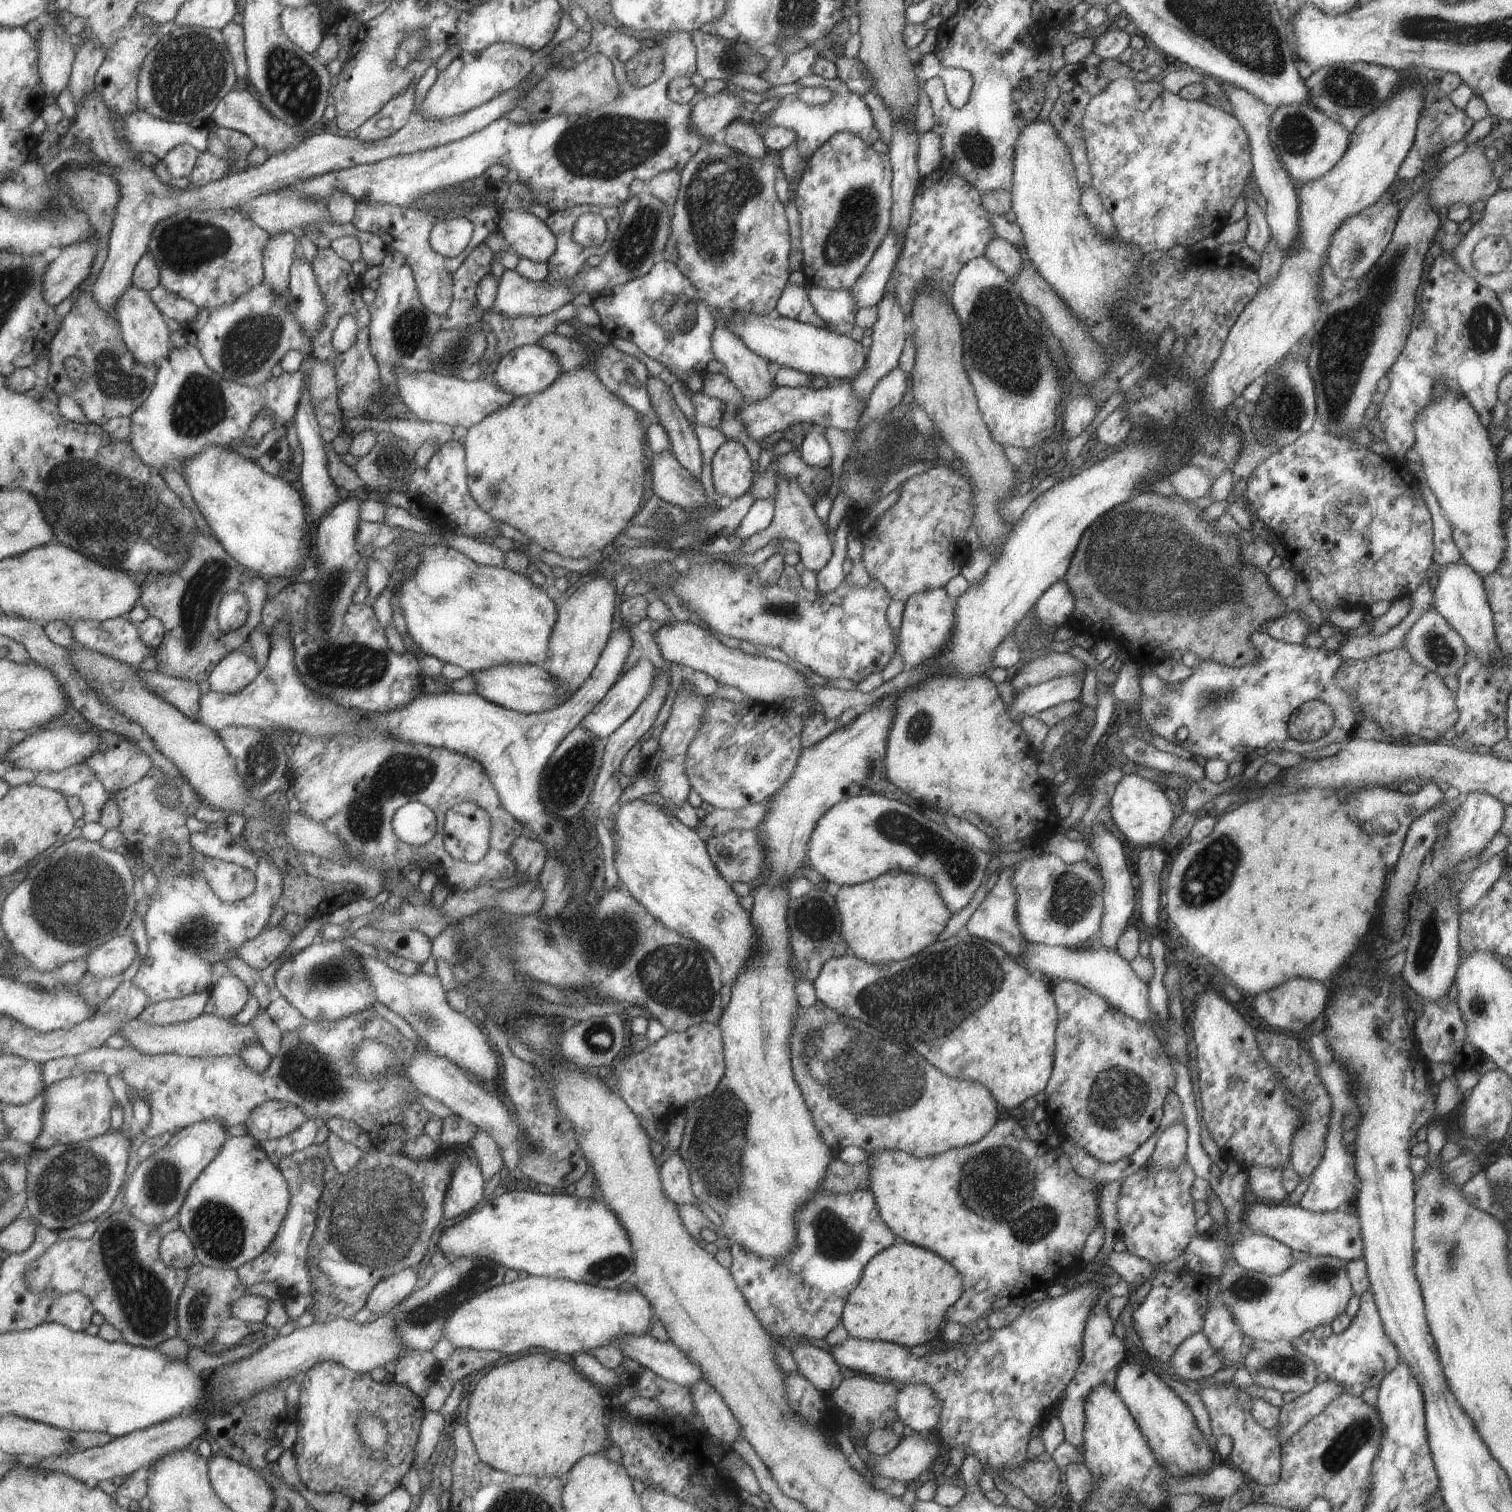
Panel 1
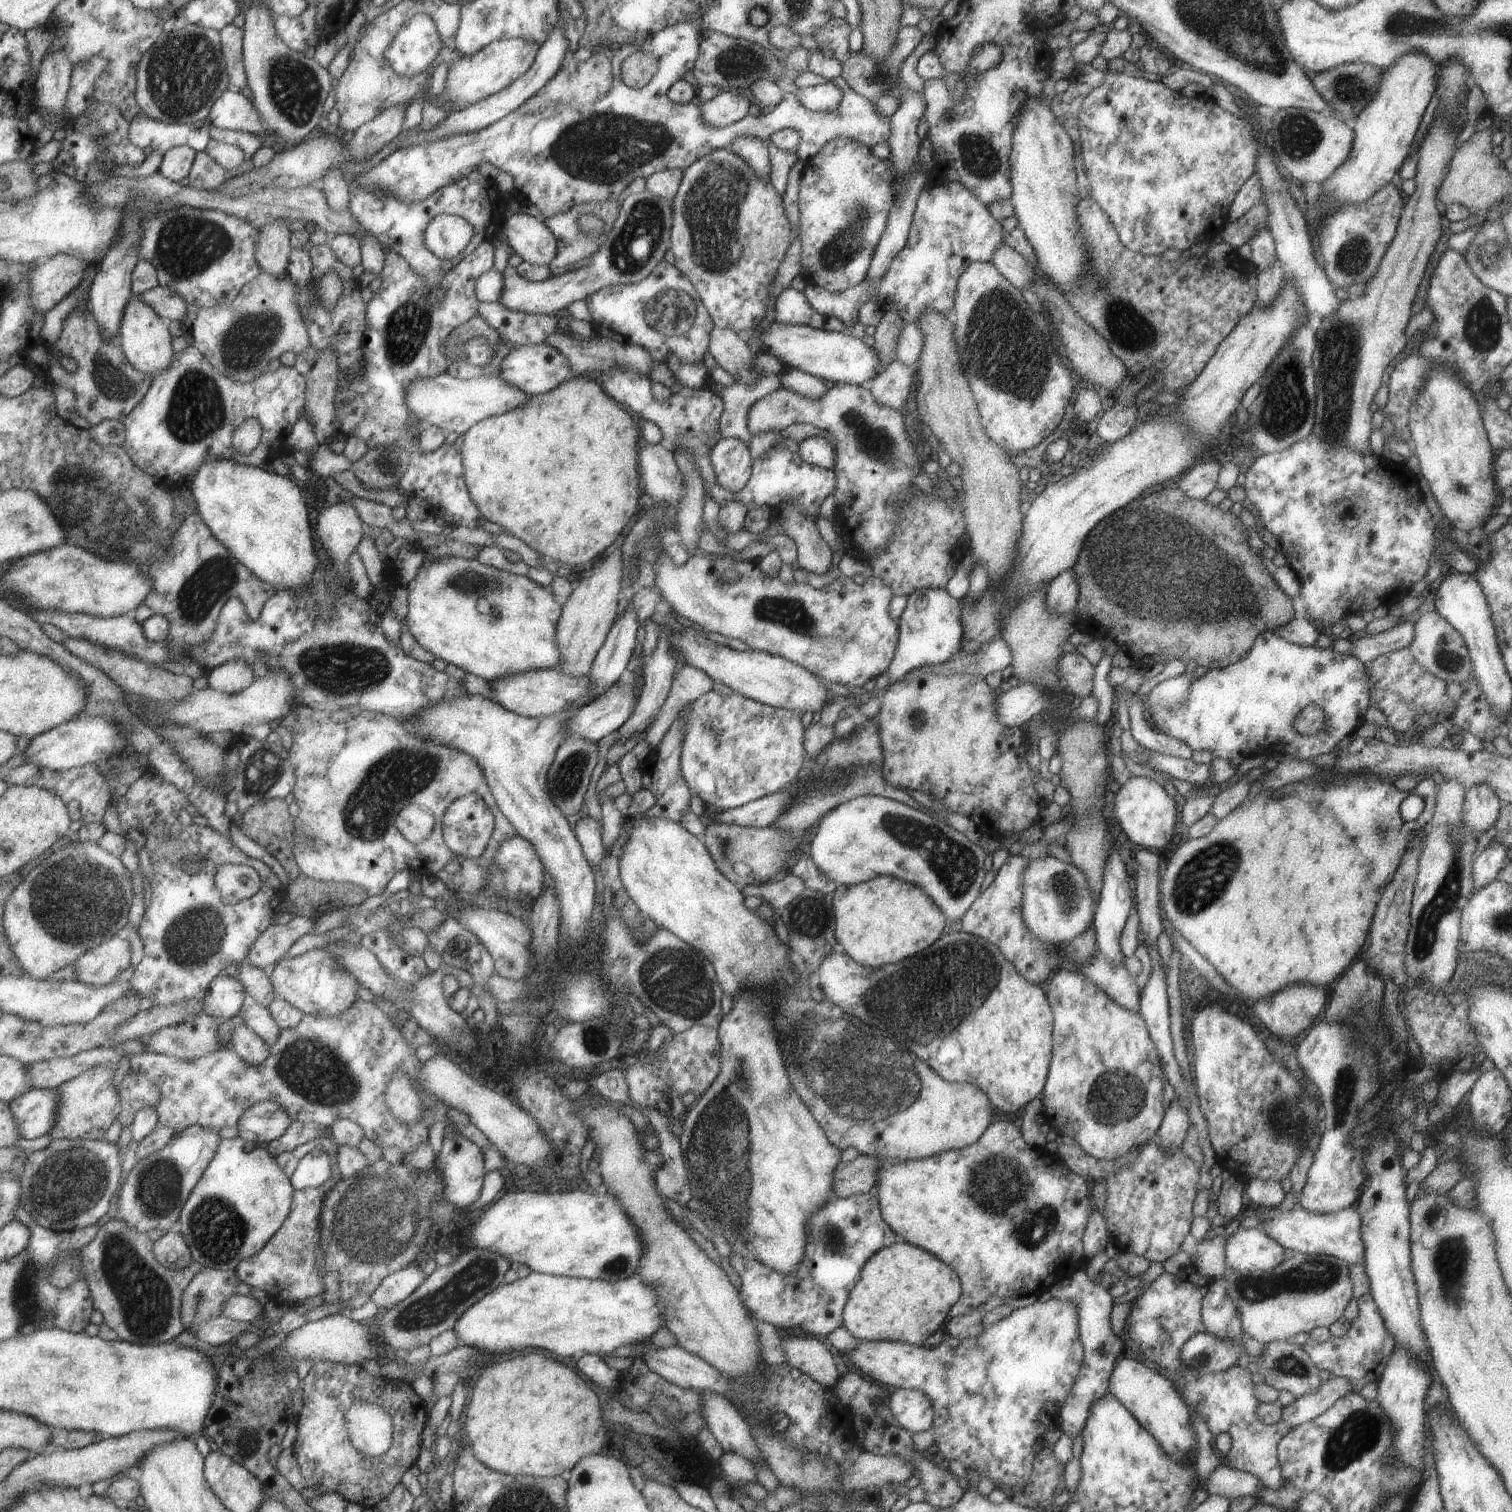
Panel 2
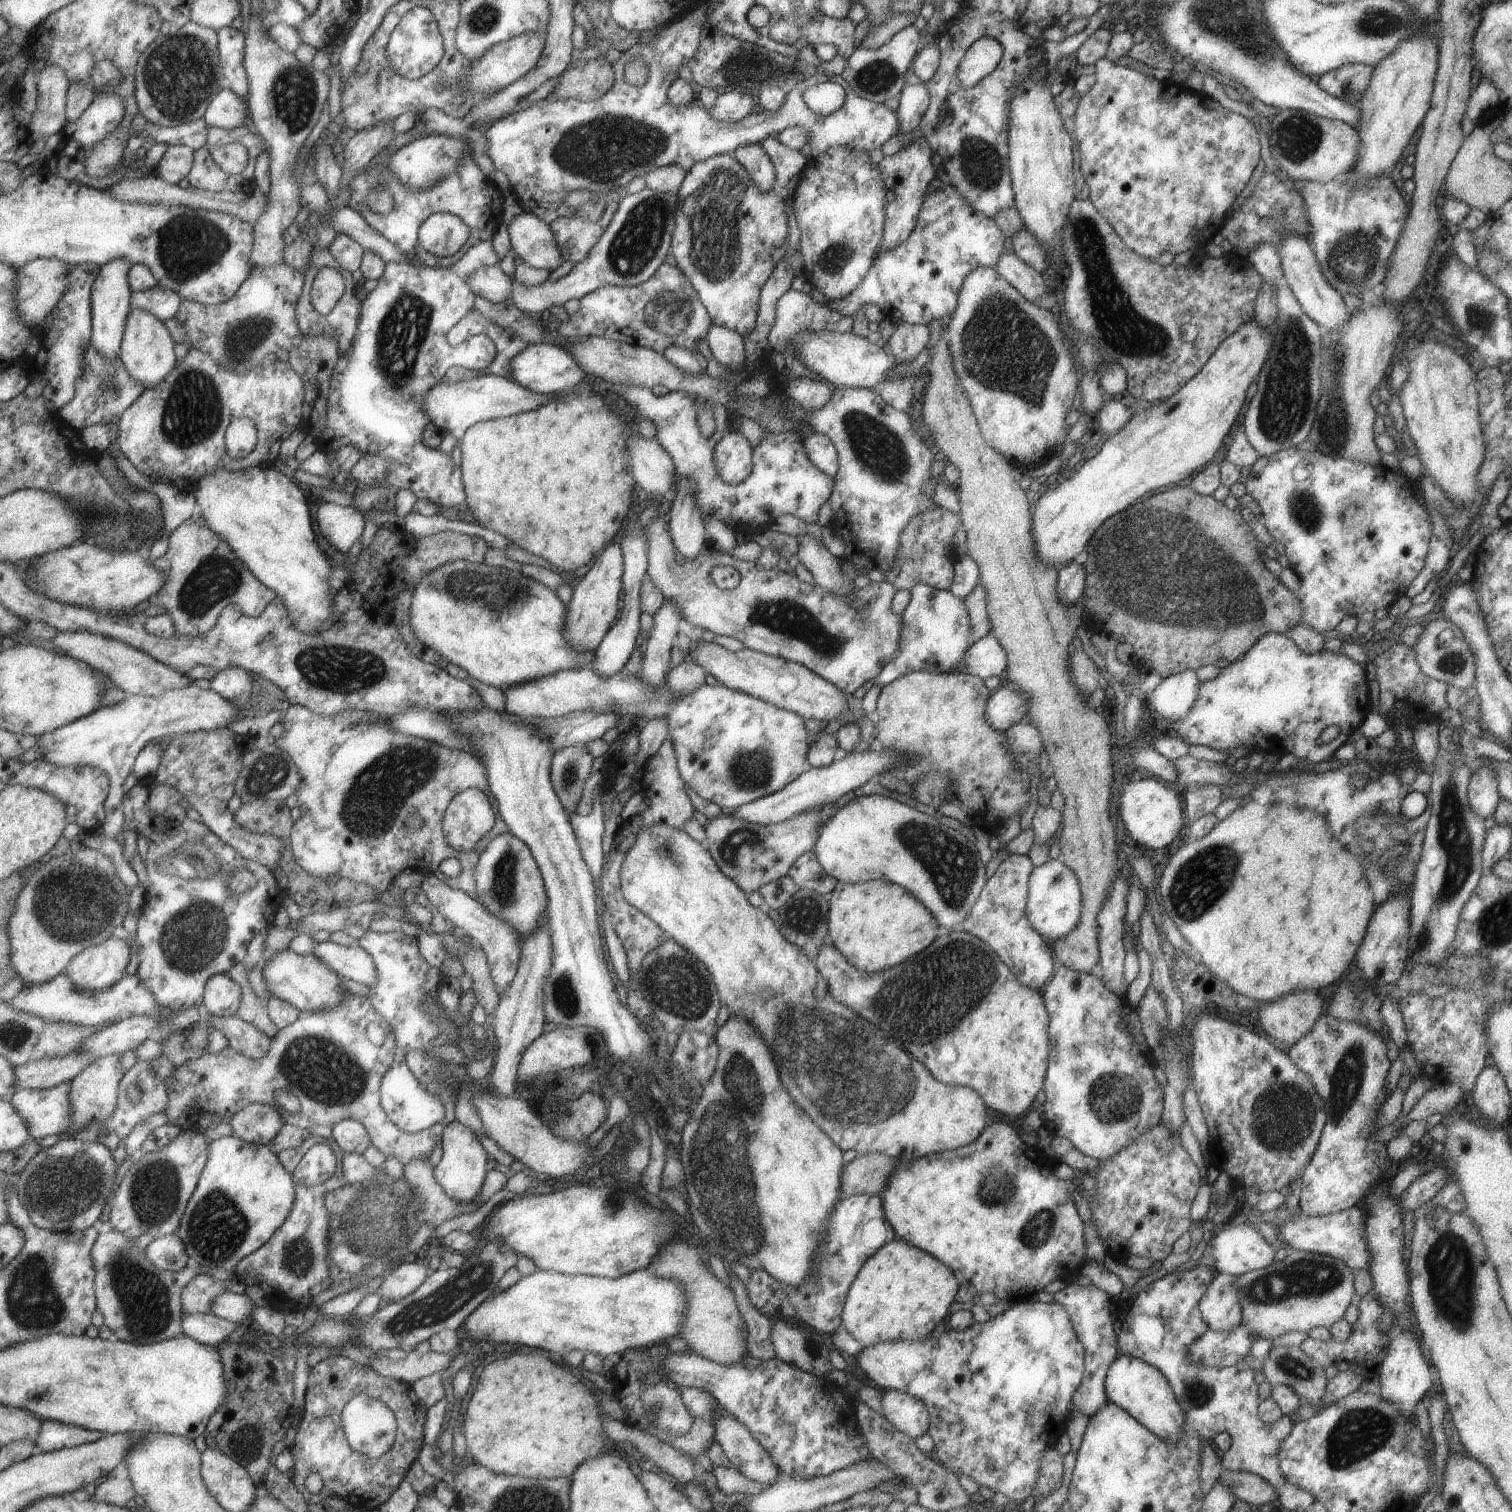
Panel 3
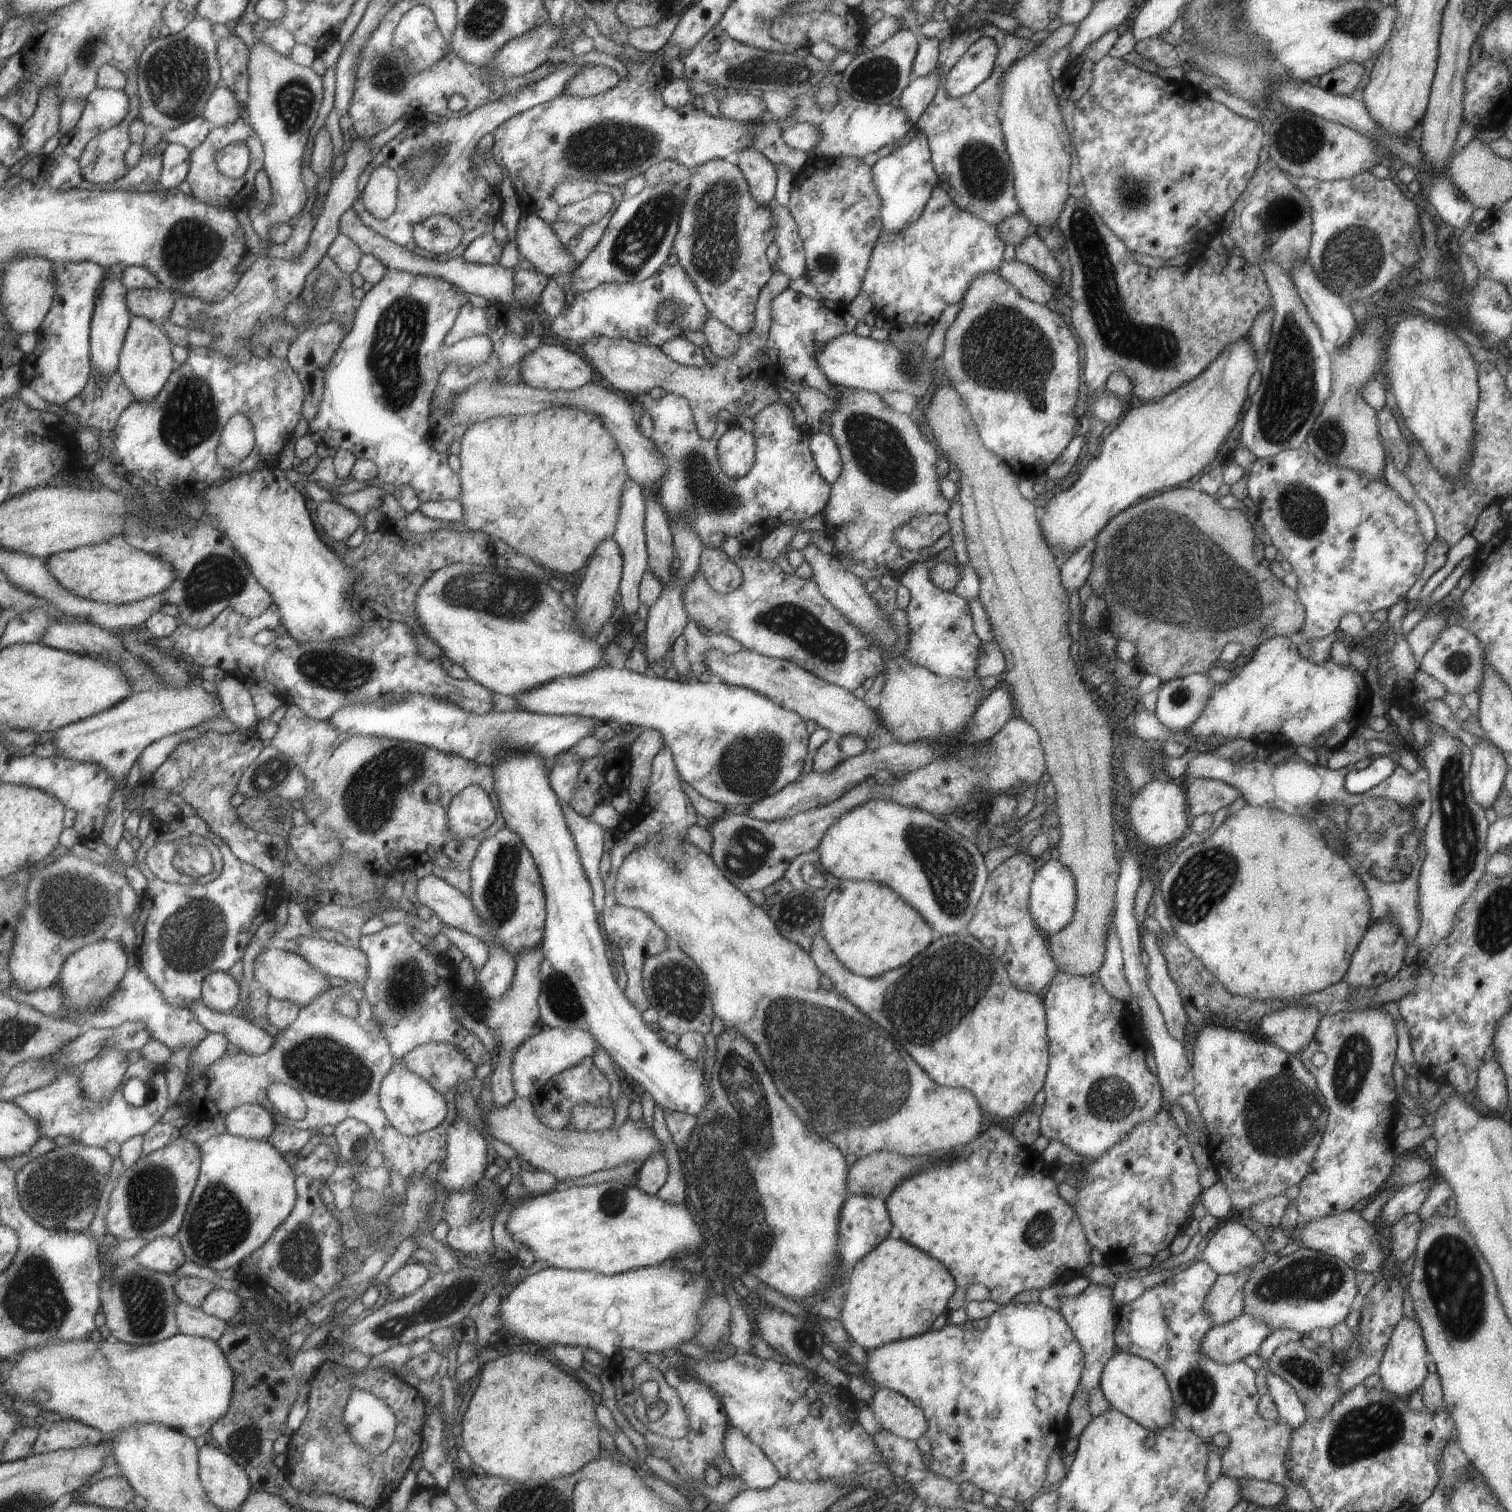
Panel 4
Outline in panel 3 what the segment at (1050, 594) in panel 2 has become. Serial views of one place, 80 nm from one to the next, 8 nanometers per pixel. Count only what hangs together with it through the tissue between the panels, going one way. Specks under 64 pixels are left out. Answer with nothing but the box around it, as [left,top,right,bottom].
[1054,550,1085,606]

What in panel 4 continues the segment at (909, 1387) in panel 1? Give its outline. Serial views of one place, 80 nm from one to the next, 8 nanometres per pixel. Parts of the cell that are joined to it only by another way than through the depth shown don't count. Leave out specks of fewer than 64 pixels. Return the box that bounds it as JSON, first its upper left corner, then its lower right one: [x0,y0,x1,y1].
[871,1387,927,1441]

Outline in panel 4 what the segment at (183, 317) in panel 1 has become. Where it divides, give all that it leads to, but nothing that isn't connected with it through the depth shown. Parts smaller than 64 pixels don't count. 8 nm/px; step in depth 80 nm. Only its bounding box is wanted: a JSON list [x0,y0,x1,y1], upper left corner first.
[127,287,176,322]

